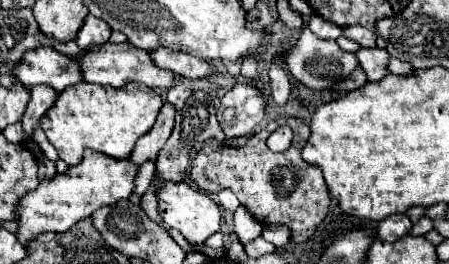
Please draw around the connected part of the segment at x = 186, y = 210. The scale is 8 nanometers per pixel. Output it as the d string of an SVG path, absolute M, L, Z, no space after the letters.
M188 183L166 185L166 189L158 193L158 205L160 205L160 215L164 217L164 223L172 229L178 229L190 243L204 243L212 233L220 231L220 221L222 221L220 207L206 193L192 189Z

